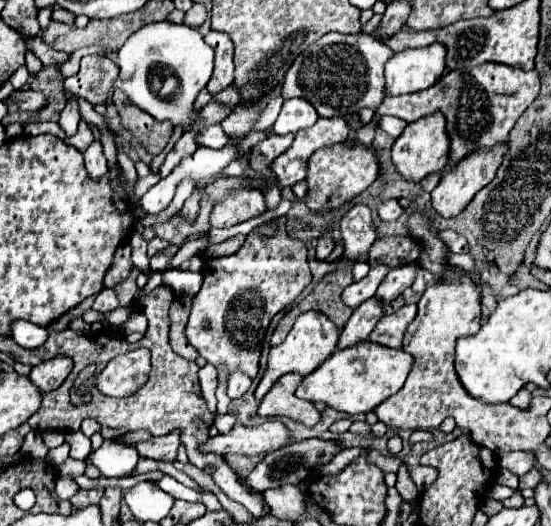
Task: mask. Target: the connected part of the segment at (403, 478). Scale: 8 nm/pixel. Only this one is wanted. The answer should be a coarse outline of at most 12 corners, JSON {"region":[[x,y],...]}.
{"region":[[405,464],[397,472],[395,487],[405,502],[419,495]]}

